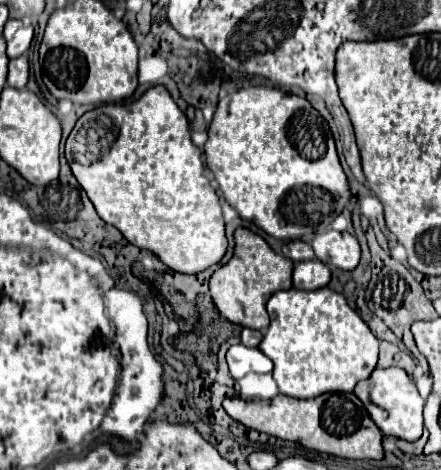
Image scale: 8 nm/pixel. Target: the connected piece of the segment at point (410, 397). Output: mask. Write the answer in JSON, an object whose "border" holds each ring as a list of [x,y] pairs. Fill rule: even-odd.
{"border":[[[376,368],[370,378],[356,384],[354,394],[362,400],[370,418],[386,436],[396,436],[408,442],[414,442],[422,436],[422,408],[424,400],[418,394],[414,382],[402,368]]]}

